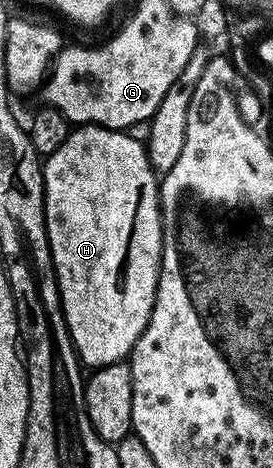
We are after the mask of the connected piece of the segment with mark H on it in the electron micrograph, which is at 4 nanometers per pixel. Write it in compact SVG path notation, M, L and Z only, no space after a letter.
M78 125L70 129L67 140L59 144L54 154L48 155L43 162L45 176L45 227L49 237L49 247L53 257L53 267L57 273L57 283L61 293L61 307L65 313L65 323L73 346L77 350L78 359L90 369L110 366L111 363L124 361L133 351L134 344L146 330L149 317L155 304L157 281L161 271L161 196L159 193L159 175L149 163L149 153L145 144L139 140L131 140L124 130L108 130L105 126Z

